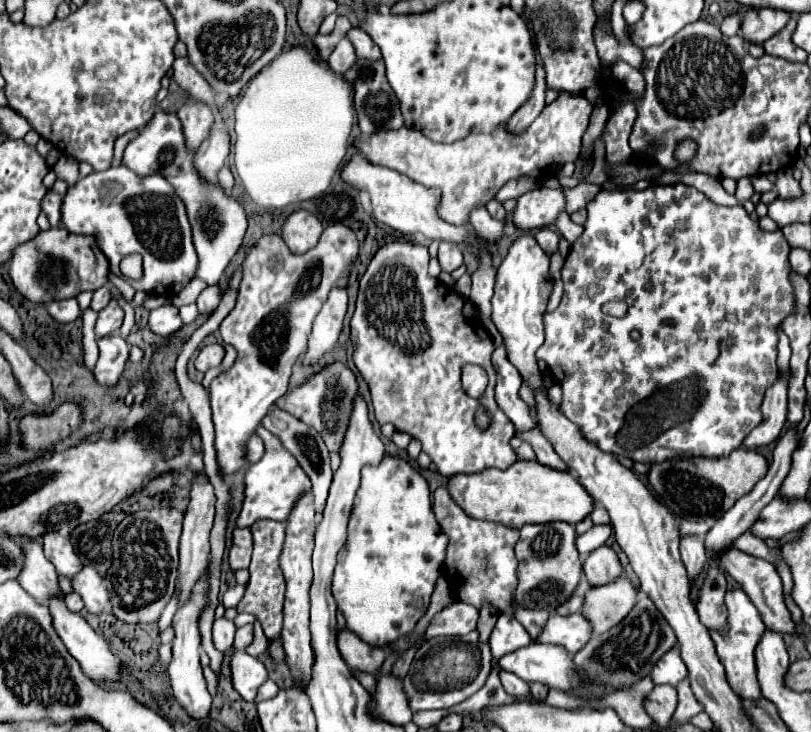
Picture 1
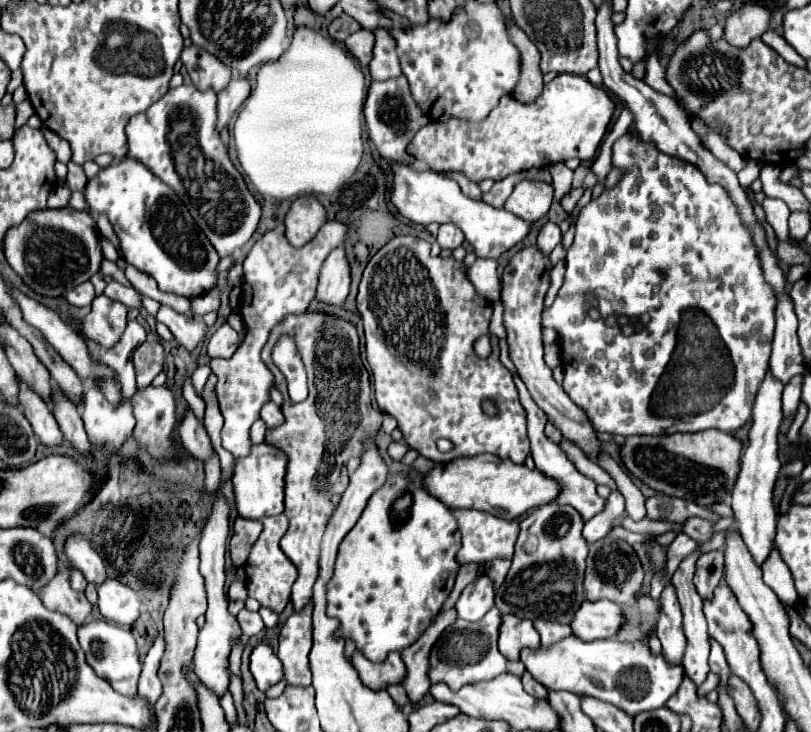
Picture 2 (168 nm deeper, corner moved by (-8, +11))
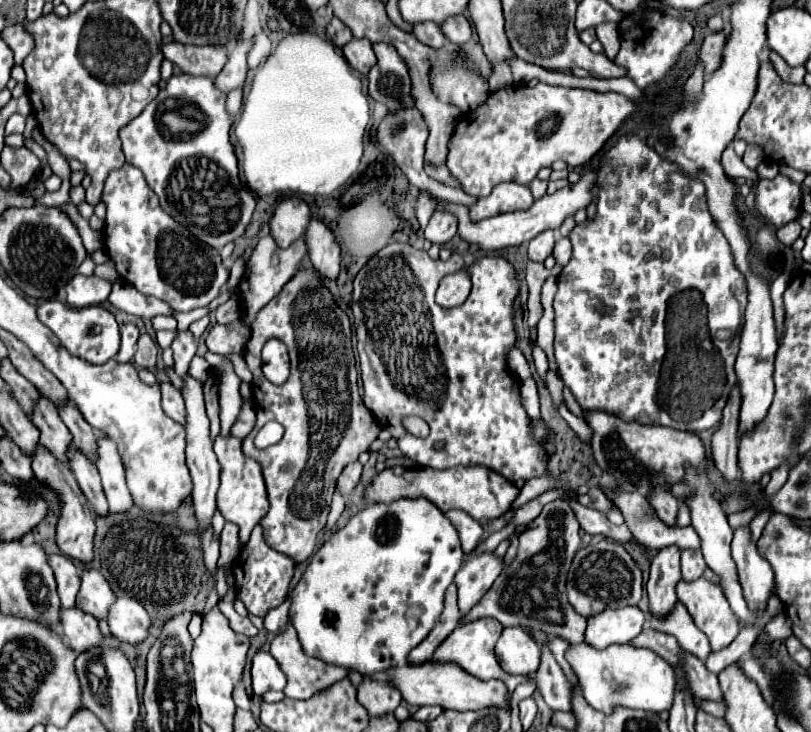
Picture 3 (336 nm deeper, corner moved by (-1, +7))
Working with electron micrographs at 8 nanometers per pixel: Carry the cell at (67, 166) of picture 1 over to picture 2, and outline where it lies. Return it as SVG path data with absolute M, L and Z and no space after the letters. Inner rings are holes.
M68 163L68 177L66 177L66 183L72 191L84 191L86 183L88 183L88 177L84 175L82 167L76 165L76 163Z

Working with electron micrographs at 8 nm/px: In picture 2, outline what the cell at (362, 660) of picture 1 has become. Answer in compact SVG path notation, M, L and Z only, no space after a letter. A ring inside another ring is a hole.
M354 653L354 667L360 675L360 681L372 691L382 691L388 685L400 685L406 677L406 665L400 653L390 653L388 659L380 665L360 657L360 653Z

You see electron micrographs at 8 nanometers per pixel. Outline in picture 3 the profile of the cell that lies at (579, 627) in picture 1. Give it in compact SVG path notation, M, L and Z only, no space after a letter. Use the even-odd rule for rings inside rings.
M639 607L605 609L593 617L587 617L585 643L593 649L605 649L613 643L629 643L641 633L645 615Z

